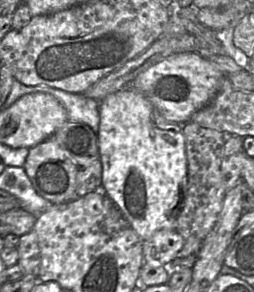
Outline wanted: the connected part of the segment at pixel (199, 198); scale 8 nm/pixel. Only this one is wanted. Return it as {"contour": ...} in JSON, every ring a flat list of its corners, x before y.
{"contour":[[193,122,183,124,187,158,187,191,174,229,183,239,196,236,204,240,215,225,227,190,222,180,224,145,230,135]]}

